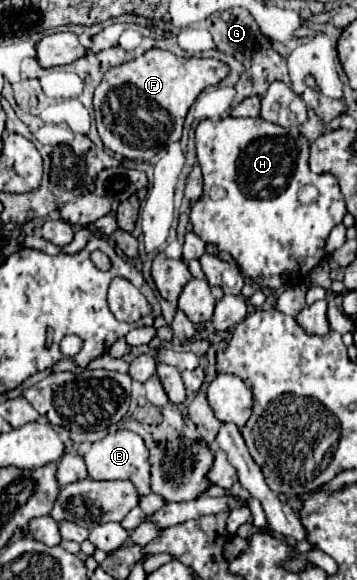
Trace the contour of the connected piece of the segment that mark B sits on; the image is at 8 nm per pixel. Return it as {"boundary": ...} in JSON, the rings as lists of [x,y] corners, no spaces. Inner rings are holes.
{"boundary":[[[119,430],[115,434],[107,434],[103,440],[93,442],[89,452],[83,456],[87,464],[87,472],[91,480],[129,480],[137,488],[139,498],[147,496],[151,492],[149,488],[149,452],[147,446],[143,444],[143,438],[129,432],[129,430]]]}

